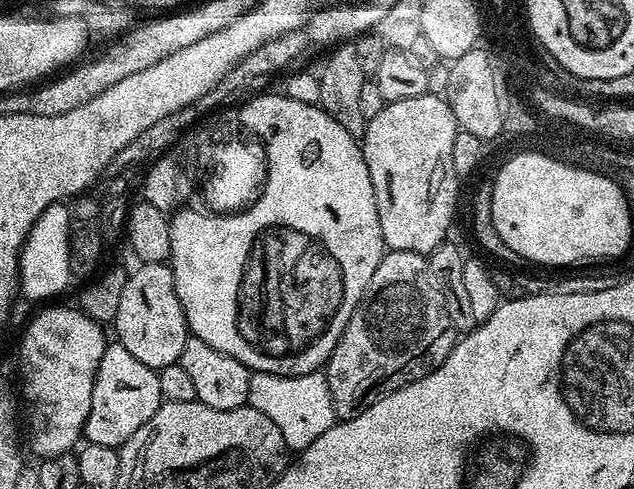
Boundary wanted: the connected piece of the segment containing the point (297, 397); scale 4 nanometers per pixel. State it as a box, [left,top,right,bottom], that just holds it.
[248,371,336,453]

